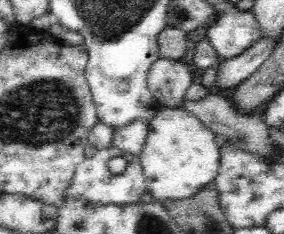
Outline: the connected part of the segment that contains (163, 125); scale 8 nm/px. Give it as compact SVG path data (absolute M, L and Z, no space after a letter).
M162 107L147 123L147 138L140 154L147 191L155 201L189 198L212 183L217 176L220 143L214 131L209 130L194 114L182 107Z

